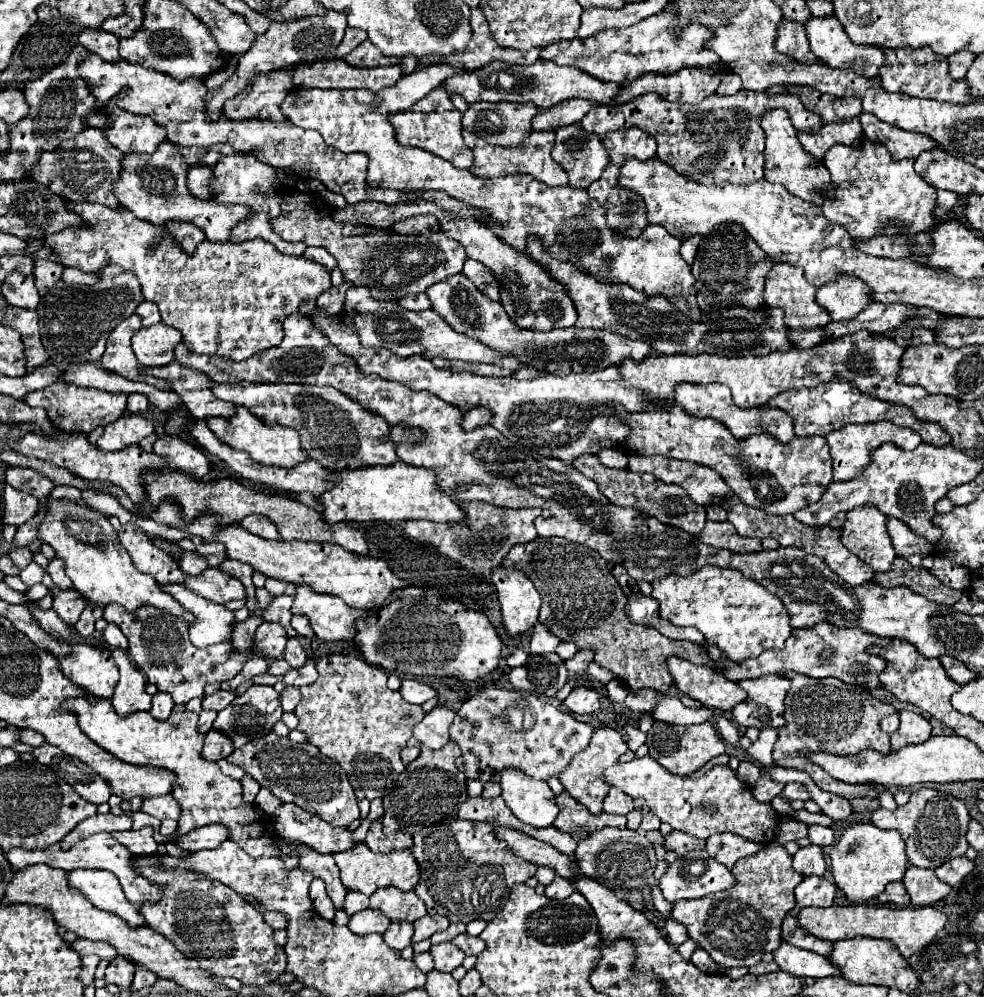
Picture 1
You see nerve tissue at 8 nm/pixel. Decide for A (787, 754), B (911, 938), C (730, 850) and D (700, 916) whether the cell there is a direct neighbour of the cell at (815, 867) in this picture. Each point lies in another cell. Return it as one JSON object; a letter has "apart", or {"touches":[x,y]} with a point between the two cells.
{"A":"apart","B":"apart","C":"apart","D":{"touches":[795,869]}}

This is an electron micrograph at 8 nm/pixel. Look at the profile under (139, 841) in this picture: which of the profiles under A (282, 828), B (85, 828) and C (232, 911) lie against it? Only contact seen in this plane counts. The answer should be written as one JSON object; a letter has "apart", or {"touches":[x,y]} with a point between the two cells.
{"A":"apart","B":{"touches":[121,831]},"C":{"touches":[144,855]}}

